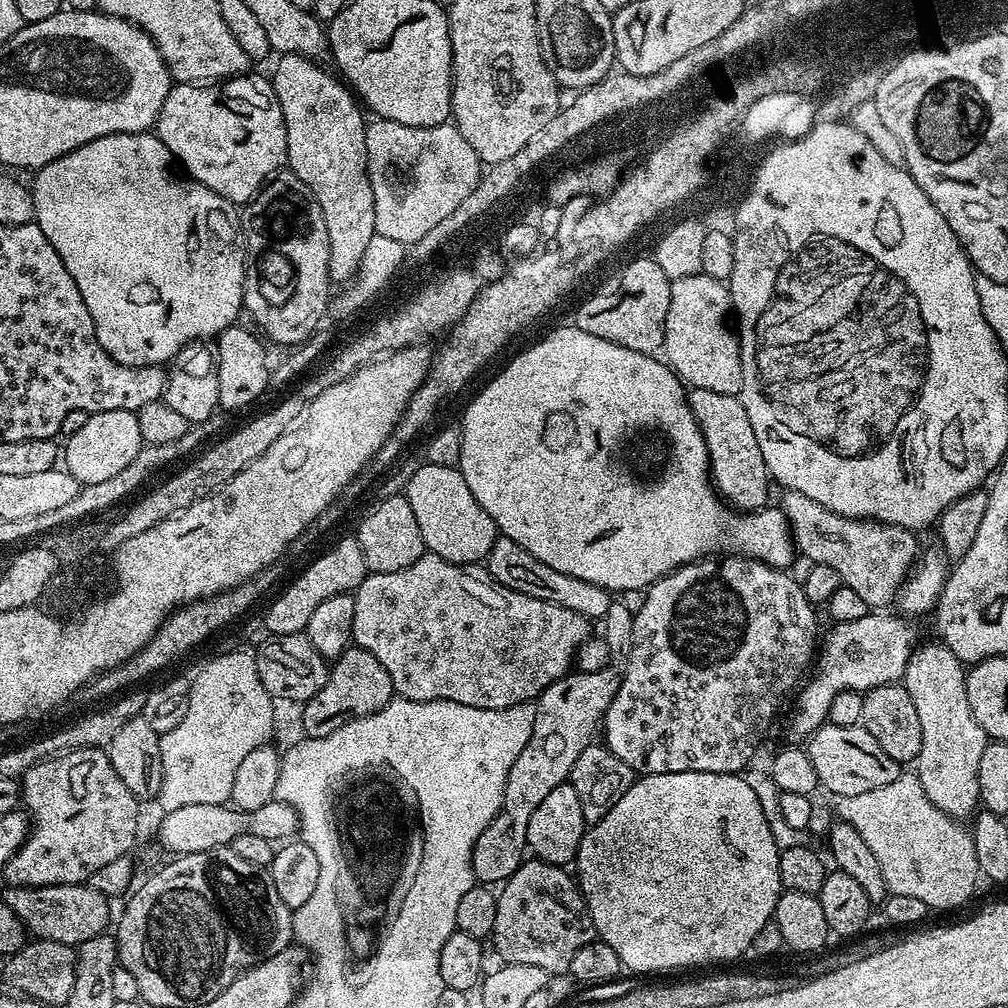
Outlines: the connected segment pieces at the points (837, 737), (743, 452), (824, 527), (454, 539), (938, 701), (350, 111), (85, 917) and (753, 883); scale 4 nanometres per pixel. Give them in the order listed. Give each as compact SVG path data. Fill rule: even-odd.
M827 722L821 724L811 736L807 737L806 751L810 754L810 762L814 762L814 770L820 779L820 788L823 791L833 792L836 798L866 794L869 790L879 790L882 786L894 782L894 778L902 774L902 765L894 758L890 758L890 754L884 753L882 746L874 742L874 737L864 727L854 724L850 726L838 726Z
M693 388L688 392L688 405L706 442L710 479L717 493L736 510L765 507L769 503L768 467L762 458L758 438L754 438L754 426L750 426L750 417L746 414L746 406L740 397Z
M785 491L784 504L782 503L782 511L784 517L788 519L788 525L792 527L792 542L797 553L800 552L808 559L808 562L812 564L821 564L822 566L830 566L835 573L840 575L843 587L854 590L854 594L859 594L862 598L862 602L866 602L869 609L872 610L884 610L888 603L895 601L900 595L900 587L904 584L904 581L908 579L908 573L912 571L914 565L918 560L918 551L916 552L916 536L917 533L911 528L899 528L897 524L886 524L882 520L855 520L849 516L843 516L842 514L834 514L826 506L822 506L818 502L814 502L814 498L806 498L806 494L798 494L797 492Z
M427 462L421 465L413 470L408 485L402 488L402 495L410 502L410 510L414 510L425 549L451 564L476 566L487 561L490 546L494 546L498 535L496 524L490 514L478 506L478 498L474 498L470 486L466 486L459 467L434 466Z
M943 642L935 643L921 643L913 651L902 677L905 690L914 698L914 710L918 710L918 723L922 725L922 750L914 761L914 775L922 782L926 798L938 810L957 822L964 822L980 804L978 761L989 739L982 726L978 726L974 710L970 710L970 698L966 698L965 665Z
M281 55L277 60L280 61L277 62L276 69L270 72L270 79L274 94L278 98L278 106L282 106L282 118L286 122L287 167L309 188L313 200L320 207L330 242L328 279L333 285L344 286L357 279L366 246L369 245L370 238L376 235L374 190L370 186L366 158L365 113L351 87L343 79L335 75L332 77L323 68L323 63L308 60L305 56Z
M59 884L37 888L5 887L3 900L18 914L25 929L33 937L54 942L66 942L78 946L90 938L101 935L108 924L109 897L98 894L98 890L83 884Z
M709 772L654 774L635 780L630 790L614 802L614 810L585 831L576 851L574 876L592 915L595 935L614 949L614 954L618 954L621 965L627 971L629 968L632 972L672 972L675 968L696 968L699 964L720 966L723 960L736 960L743 952L747 953L754 942L754 934L758 934L758 930L775 917L776 903L782 891L778 874L780 850L774 842L774 834L770 834L770 822L766 822L766 814L762 814L762 805L743 775Z

